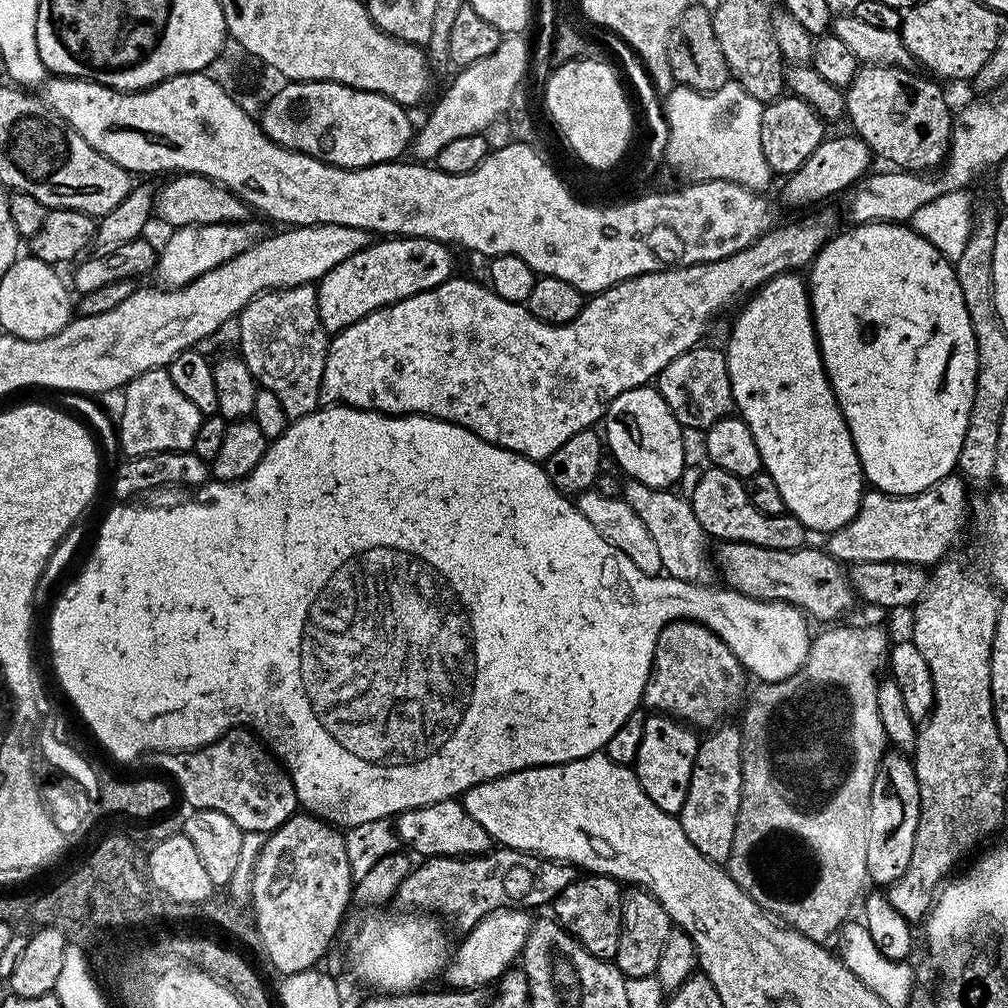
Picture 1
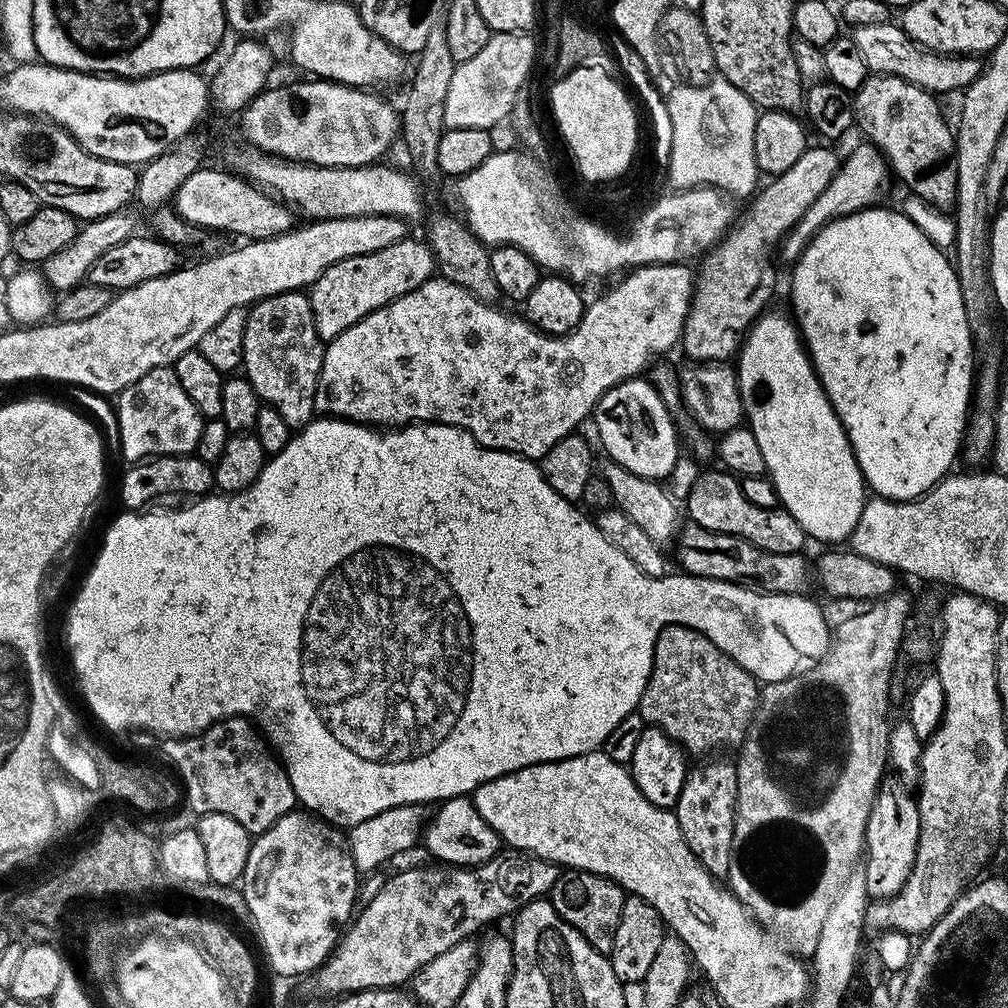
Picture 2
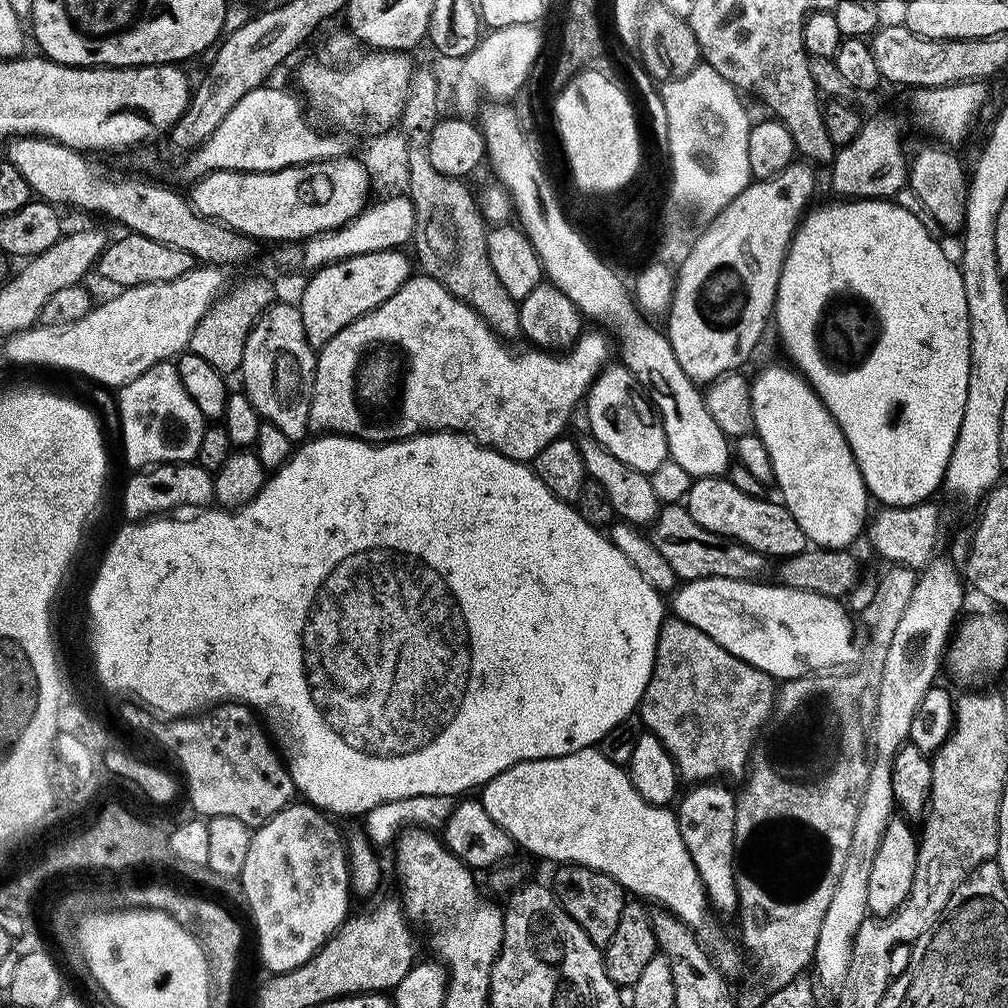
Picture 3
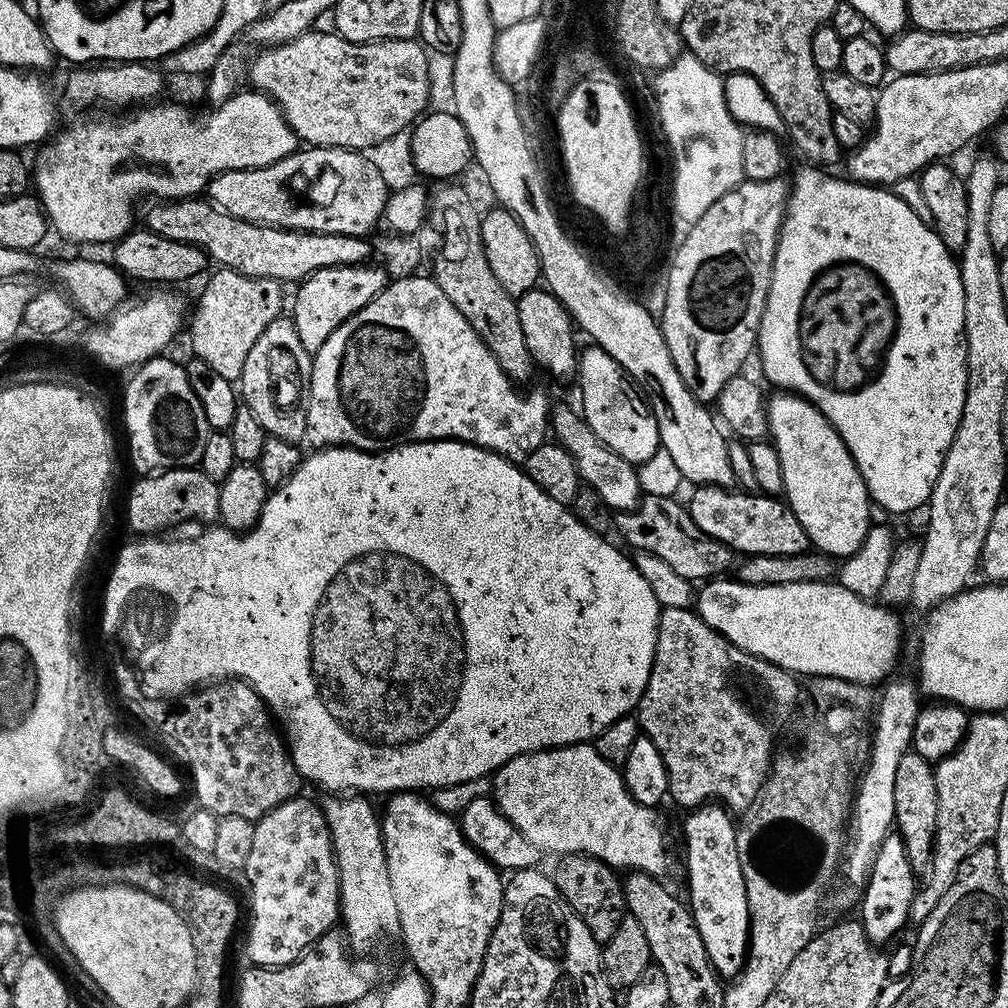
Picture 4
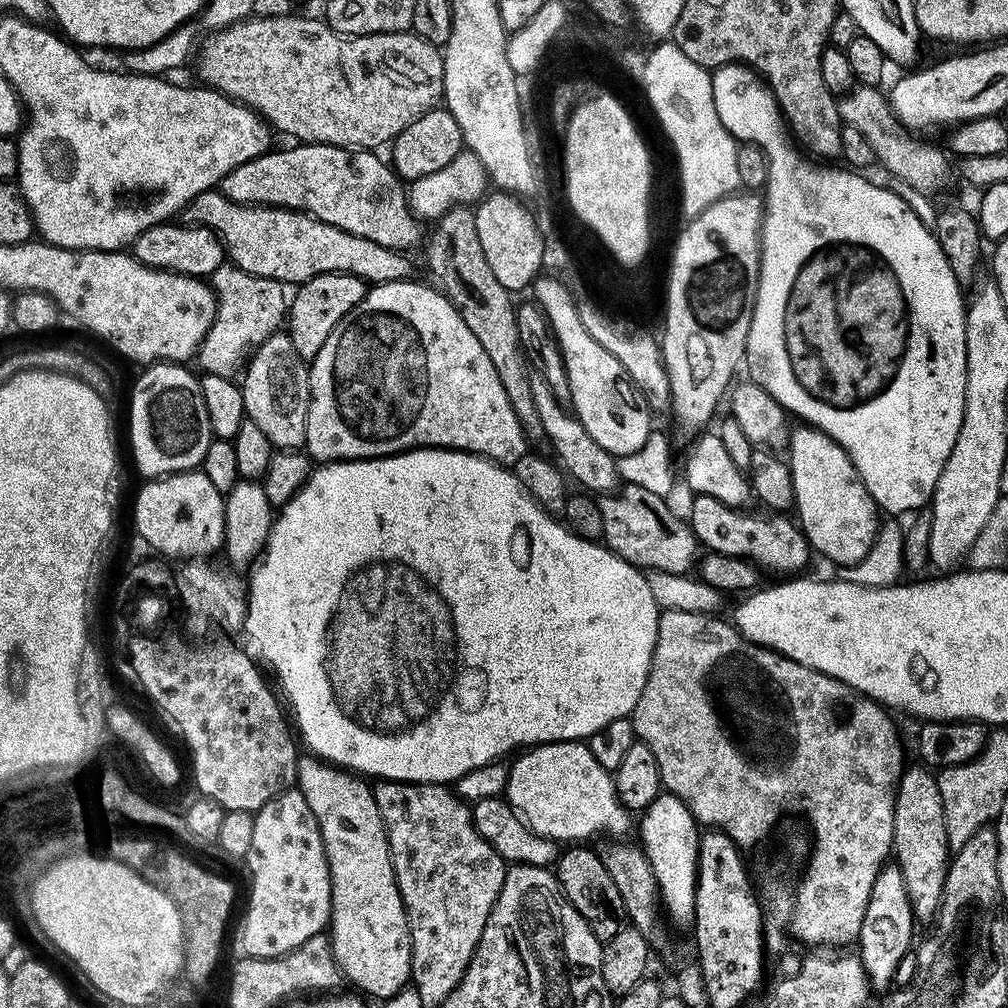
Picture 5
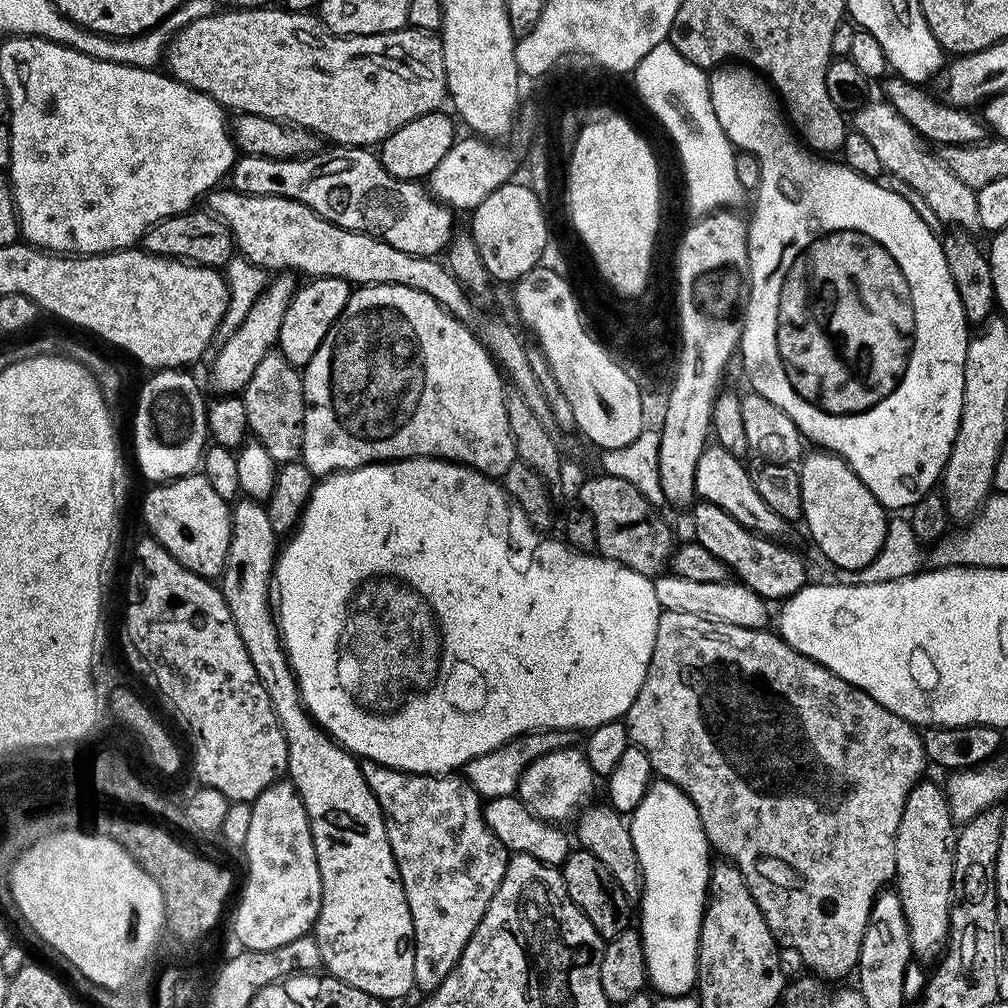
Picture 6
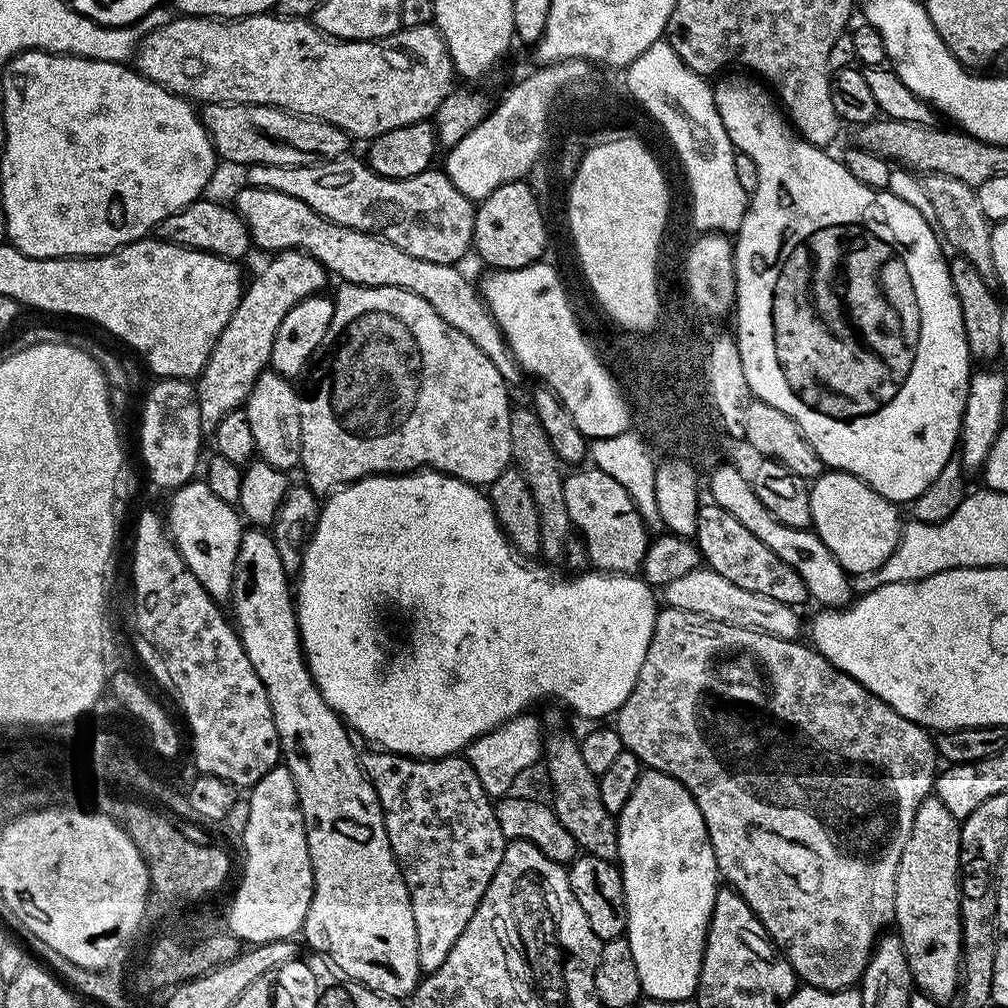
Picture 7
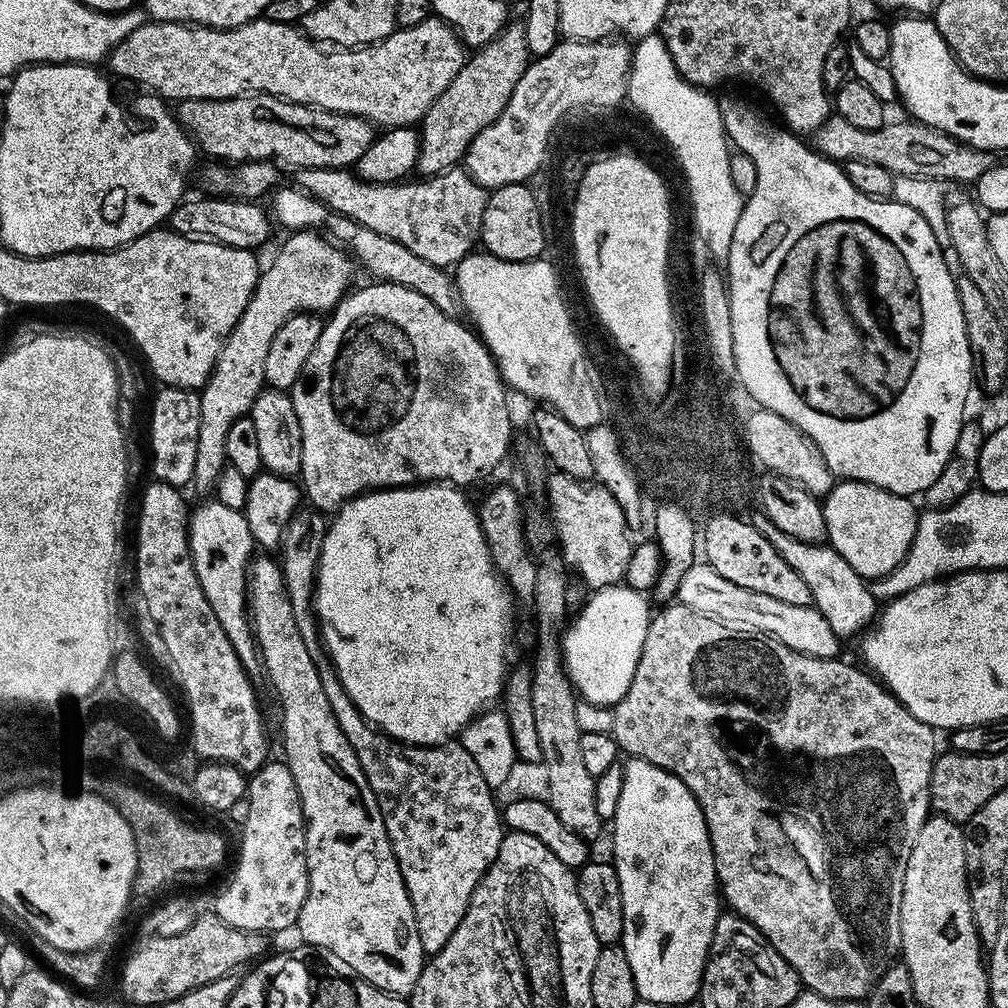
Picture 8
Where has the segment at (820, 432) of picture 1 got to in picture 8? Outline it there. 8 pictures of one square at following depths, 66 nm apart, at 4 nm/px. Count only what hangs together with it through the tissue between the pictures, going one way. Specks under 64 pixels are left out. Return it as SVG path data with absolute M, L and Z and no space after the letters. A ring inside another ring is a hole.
M840 480L833 483L822 503L828 531L827 543L838 550L838 554L842 554L842 558L846 558L860 576L874 581L893 572L906 558L914 542L918 519L918 508L912 505L909 497L857 480Z

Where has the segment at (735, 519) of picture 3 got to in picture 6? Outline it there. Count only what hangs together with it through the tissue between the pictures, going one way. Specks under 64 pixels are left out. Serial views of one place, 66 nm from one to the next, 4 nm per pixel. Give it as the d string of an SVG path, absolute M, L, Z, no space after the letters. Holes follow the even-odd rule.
M700 502L692 510L692 520L696 523L695 543L706 546L706 550L710 550L714 558L721 560L739 583L754 590L763 600L769 602L789 600L791 596L801 592L805 584L809 583L810 576L804 569L803 558L798 553L783 548L783 543L769 540L767 536L760 536L756 532L746 530L746 526L730 518L726 510L713 504Z

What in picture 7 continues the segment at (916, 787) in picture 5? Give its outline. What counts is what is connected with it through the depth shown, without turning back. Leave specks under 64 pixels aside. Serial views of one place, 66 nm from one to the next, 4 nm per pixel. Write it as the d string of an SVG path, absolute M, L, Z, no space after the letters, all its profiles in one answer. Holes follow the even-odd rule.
M929 794L914 814L910 838L906 850L902 850L902 862L898 862L894 928L910 962L915 987L937 1002L950 999L955 992L957 995L962 984L960 825L940 799Z

